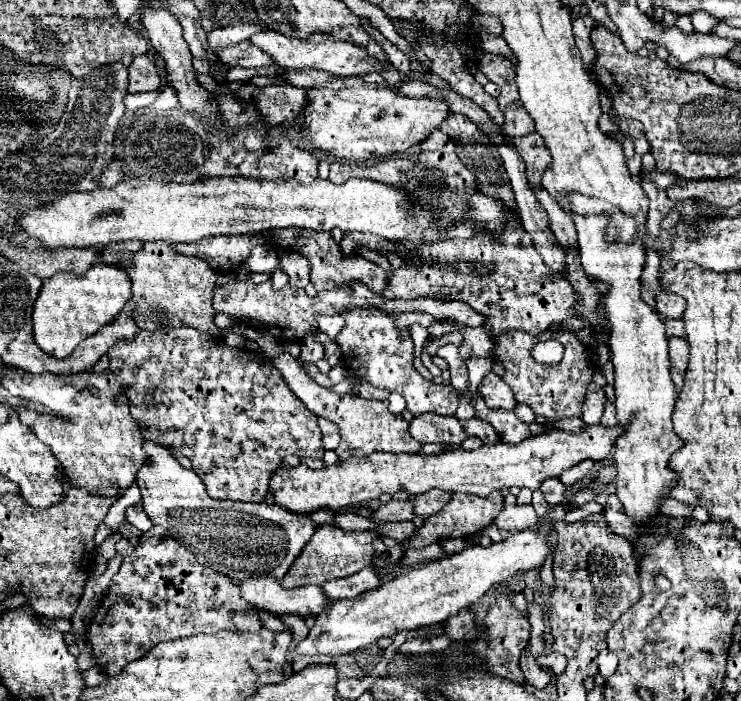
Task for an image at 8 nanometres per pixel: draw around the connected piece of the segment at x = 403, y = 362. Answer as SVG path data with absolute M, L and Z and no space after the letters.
M352 308L344 310L342 316L346 326L336 336L336 344L342 348L342 366L348 374L364 378L376 388L400 392L414 416L422 412L454 416L458 408L458 392L452 386L434 386L434 382L428 382L420 376L420 372L414 368L416 354L409 329L394 326L392 316L378 308Z

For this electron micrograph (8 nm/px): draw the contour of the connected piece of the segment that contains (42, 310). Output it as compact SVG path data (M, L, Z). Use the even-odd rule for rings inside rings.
M96 264L84 276L56 274L50 282L44 282L38 300L34 302L34 340L54 358L68 358L78 344L110 324L124 304L132 298L132 282L122 268Z

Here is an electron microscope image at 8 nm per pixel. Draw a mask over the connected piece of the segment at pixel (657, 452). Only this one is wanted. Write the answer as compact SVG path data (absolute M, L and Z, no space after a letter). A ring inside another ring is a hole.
M572 216L576 230L578 230L578 244L580 244L580 262L584 266L584 272L590 278L602 280L610 284L610 292L606 296L600 296L600 300L606 306L608 322L610 322L610 348L612 348L612 362L614 362L614 404L618 410L618 422L626 428L622 436L618 436L614 448L614 466L616 466L616 496L624 504L624 512L630 520L636 524L652 524L652 520L660 514L660 502L668 498L670 490L678 484L678 474L668 468L670 456L682 446L680 436L672 430L672 412L676 402L676 390L670 374L670 360L668 360L668 340L666 340L666 328L664 320L658 318L658 312L654 312L648 304L640 298L640 274L646 258L646 250L636 240L636 244L608 244L604 240L604 226L608 224L606 216L590 216L588 220L580 220L580 216Z

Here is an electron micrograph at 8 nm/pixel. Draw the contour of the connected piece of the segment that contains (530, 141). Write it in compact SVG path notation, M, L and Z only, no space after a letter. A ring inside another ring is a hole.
M532 132L522 138L508 138L508 142L518 150L518 154L526 162L526 176L532 184L540 186L540 172L548 166L548 150L544 148L544 140L540 140L538 132Z

